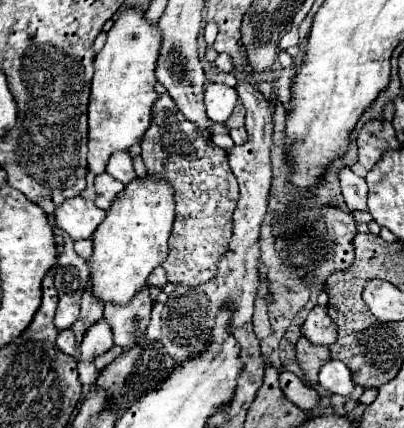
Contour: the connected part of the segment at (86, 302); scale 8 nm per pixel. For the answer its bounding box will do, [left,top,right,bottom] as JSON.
[71,286,103,348]

